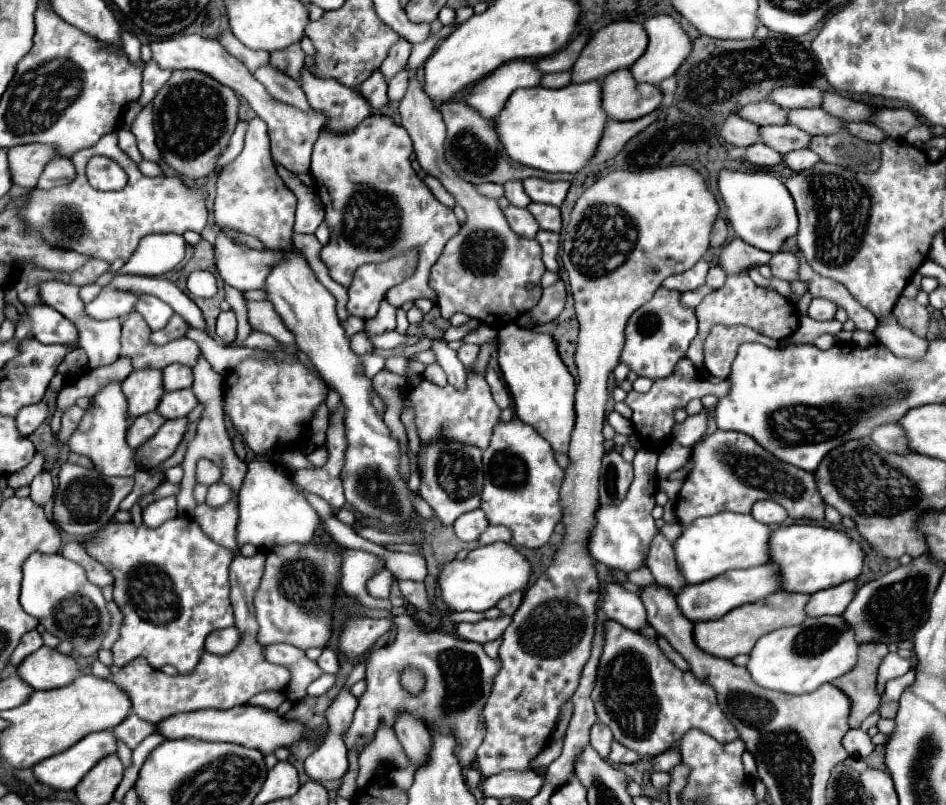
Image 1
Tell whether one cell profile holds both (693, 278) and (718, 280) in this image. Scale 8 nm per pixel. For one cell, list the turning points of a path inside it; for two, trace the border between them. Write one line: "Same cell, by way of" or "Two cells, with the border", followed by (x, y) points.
Two cells, with the border (705, 284), (709, 268), (711, 267), (711, 263)

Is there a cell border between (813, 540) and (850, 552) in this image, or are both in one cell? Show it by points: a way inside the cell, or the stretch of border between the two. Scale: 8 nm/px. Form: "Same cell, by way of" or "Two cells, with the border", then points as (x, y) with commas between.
Same cell, by way of (832, 541)

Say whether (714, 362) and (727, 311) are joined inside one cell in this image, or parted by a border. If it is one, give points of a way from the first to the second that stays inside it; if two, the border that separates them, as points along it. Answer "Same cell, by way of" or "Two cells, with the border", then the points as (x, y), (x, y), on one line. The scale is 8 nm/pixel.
Two cells, with the border (704, 371), (703, 344), (709, 330), (714, 325), (743, 325), (751, 327), (758, 331), (758, 333), (779, 342)

